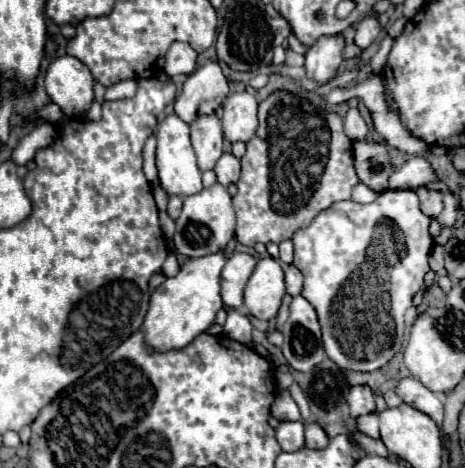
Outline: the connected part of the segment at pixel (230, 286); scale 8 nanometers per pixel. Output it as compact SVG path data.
M233 253L221 271L221 297L227 307L243 305L243 289L255 269L255 257L249 253Z

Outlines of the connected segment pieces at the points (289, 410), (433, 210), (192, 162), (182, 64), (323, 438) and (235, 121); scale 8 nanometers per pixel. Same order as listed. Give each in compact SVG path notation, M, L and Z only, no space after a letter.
M279 391L273 405L271 405L271 415L277 421L301 421L301 413L289 391Z
M419 187L415 189L415 193L419 195L421 201L421 211L429 217L437 217L443 209L443 193L441 191L431 191L427 187Z
M175 113L167 115L159 127L157 127L157 169L159 169L159 179L161 179L161 187L169 193L169 195L179 195L179 197L187 197L187 195L195 195L203 189L201 185L201 171L197 167L197 159L189 141L189 125L183 123Z
M173 43L167 51L167 57L165 57L165 73L169 77L173 75L179 75L179 73L193 73L195 71L195 61L197 61L197 53L191 49L189 43Z
M307 423L305 425L305 445L307 447L323 449L323 447L327 447L327 443L329 443L329 437L321 429L321 425L317 425L317 423Z
M247 91L231 93L223 103L221 123L231 143L249 141L257 129L257 99Z

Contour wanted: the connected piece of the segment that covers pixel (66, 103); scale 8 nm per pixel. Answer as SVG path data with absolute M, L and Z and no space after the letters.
M63 55L49 65L45 89L67 117L81 115L93 101L93 75L79 59Z

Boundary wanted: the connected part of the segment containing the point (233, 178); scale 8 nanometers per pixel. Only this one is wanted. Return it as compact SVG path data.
M223 153L221 159L217 161L215 165L215 173L217 173L217 181L221 185L231 185L231 183L237 183L239 181L239 173L241 167L239 167L239 159L233 155L233 153Z

